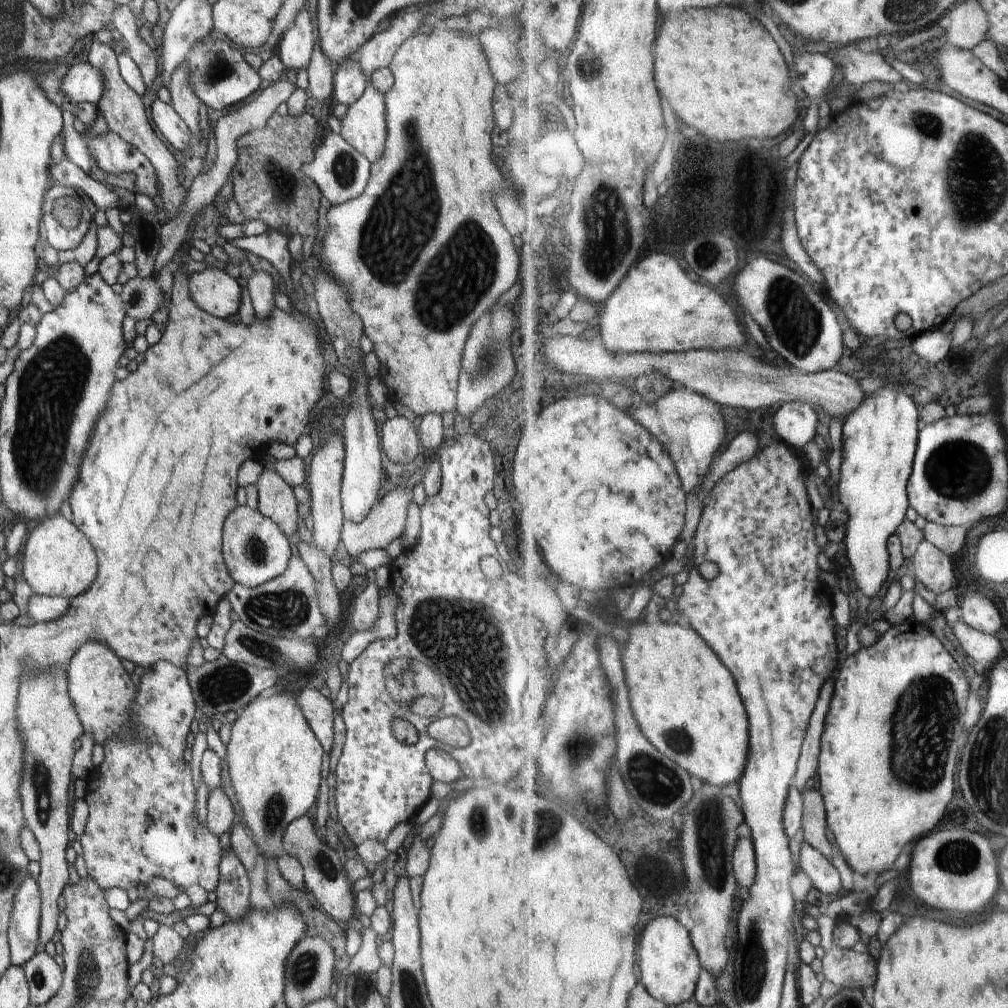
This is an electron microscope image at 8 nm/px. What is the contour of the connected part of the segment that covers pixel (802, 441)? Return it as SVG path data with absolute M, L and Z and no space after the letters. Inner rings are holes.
M796 401L781 405L774 415L774 420L780 439L794 448L803 450L816 438L820 416L814 410L814 405Z

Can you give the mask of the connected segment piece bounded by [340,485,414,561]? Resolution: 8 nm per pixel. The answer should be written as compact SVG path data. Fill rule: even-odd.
M408 485L398 486L395 490L387 492L375 503L364 522L353 523L348 520L342 522L340 542L344 543L345 549L353 561L356 560L356 556L362 554L381 552L392 540L398 539L398 536L405 532L406 516L408 516L406 508L410 502L413 502L412 500L414 500L412 488L408 488Z

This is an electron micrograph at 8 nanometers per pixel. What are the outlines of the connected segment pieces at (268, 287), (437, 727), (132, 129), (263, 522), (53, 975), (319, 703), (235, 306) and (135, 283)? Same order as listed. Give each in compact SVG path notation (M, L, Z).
M256 270L248 279L247 290L250 294L255 316L260 320L266 320L270 312L274 310L275 283L268 273Z
M444 717L433 719L428 725L428 734L446 746L464 748L470 744L470 731L461 718Z
M94 35L92 38L92 47L88 54L88 63L90 66L94 66L94 70L102 72L102 78L104 78L104 92L102 92L102 98L98 100L98 104L92 104L88 102L84 103L72 103L75 107L75 117L80 119L87 129L92 126L98 117L98 111L102 111L107 122L108 130L112 130L114 134L118 134L124 142L128 142L137 148L154 166L156 170L156 176L158 176L158 192L160 192L160 198L162 198L162 204L166 208L166 212L170 218L178 216L184 200L186 200L187 189L184 188L178 181L178 168L174 155L170 153L170 150L158 139L156 133L152 129L150 122L146 119L144 113L144 105L142 100L136 92L130 88L124 82L122 76L120 76L120 70L117 62L117 47L110 44L101 43L98 37Z
M248 505L236 506L222 528L222 552L227 571L235 583L246 588L260 586L282 574L291 559L290 542L276 522Z
M39 949L22 967L28 982L31 1004L44 1006L62 986L63 969L42 949Z
M307 686L296 695L296 702L312 728L316 740L328 754L334 744L334 708L332 701L314 686Z
M208 267L189 275L190 298L198 308L215 317L230 319L239 312L242 287L226 271Z
M137 275L136 278L128 279L121 293L125 314L135 321L151 319L156 310L168 304L164 295L157 278L140 278Z

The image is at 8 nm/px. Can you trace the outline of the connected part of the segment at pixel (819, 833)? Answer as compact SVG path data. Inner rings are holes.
M818 787L810 790L802 790L804 797L804 834L805 840L812 846L815 846L827 856L830 860L836 856L834 846L828 838L828 816L826 816L826 804L824 796Z

